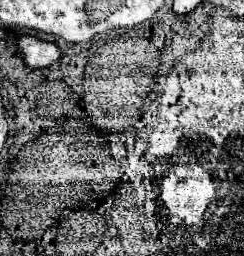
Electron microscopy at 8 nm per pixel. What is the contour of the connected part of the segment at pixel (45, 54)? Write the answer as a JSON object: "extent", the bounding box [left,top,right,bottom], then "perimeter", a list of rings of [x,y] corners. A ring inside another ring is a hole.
{"extent":[18,35,60,69],"perimeter":[[[30,35],[18,37],[18,51],[20,51],[26,67],[30,67],[30,69],[50,67],[60,57],[58,47],[54,43],[40,41],[40,39],[30,37]]]}

